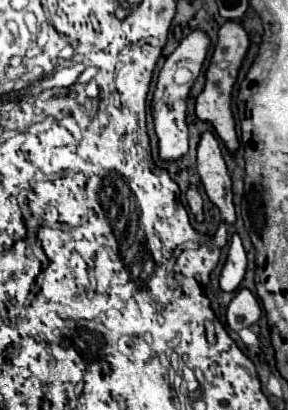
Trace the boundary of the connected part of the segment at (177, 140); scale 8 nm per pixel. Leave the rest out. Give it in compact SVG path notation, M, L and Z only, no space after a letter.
M201 30L189 33L179 47L167 57L153 95L153 119L155 119L155 133L159 137L159 155L165 161L179 159L189 149L189 131L187 131L187 97L195 83L195 79L201 73L201 67L205 63L207 51L211 45L208 35Z

